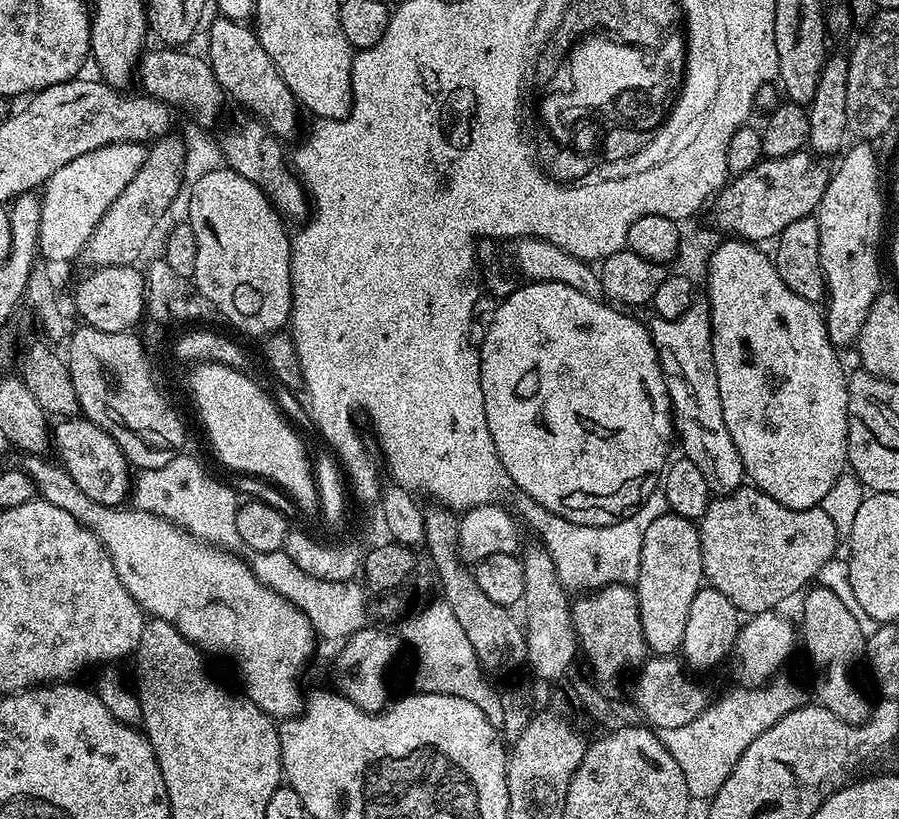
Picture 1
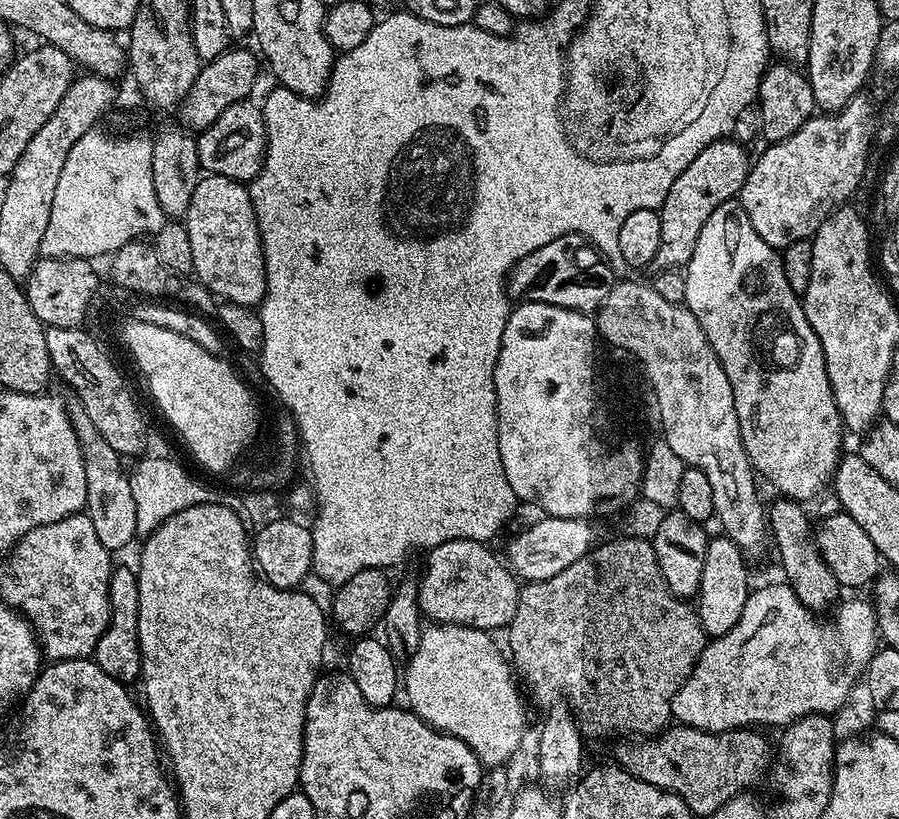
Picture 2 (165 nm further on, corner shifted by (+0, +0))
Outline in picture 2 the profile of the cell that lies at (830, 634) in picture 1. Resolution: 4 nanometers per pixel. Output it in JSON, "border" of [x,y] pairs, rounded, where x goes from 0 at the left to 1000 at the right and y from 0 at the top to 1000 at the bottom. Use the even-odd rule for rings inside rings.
{"border":[[[863,608],[859,620],[857,615],[853,621],[852,629],[861,659],[863,654],[863,669],[868,673],[868,694],[872,697],[871,707],[881,714],[883,725],[888,725],[894,740],[902,747],[912,750],[915,748],[915,742],[927,741],[925,733],[935,731],[937,719],[932,706],[928,706],[928,696],[923,696],[923,691],[919,691],[914,681],[912,669],[908,664],[905,640],[899,636],[894,620],[893,614],[875,608]]]}

